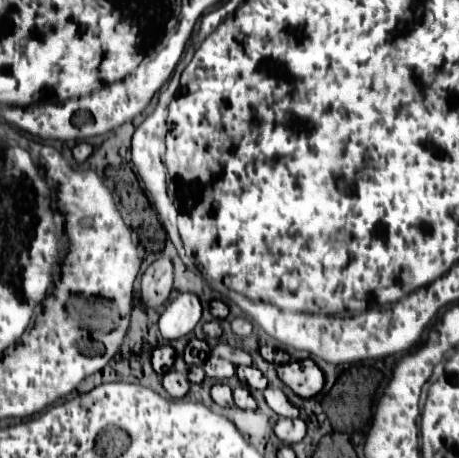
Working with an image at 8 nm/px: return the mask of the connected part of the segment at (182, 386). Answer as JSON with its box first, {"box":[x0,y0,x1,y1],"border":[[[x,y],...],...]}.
{"box":[163,371,191,399],"border":[[[169,371],[169,373],[163,377],[163,387],[165,387],[165,391],[167,391],[173,399],[181,399],[181,397],[185,397],[185,393],[189,391],[191,383],[189,383],[189,379],[187,379],[185,375],[181,375],[181,373],[177,373],[177,371]]]}

